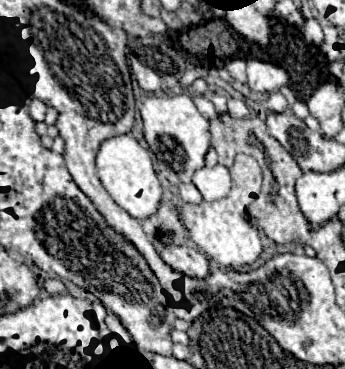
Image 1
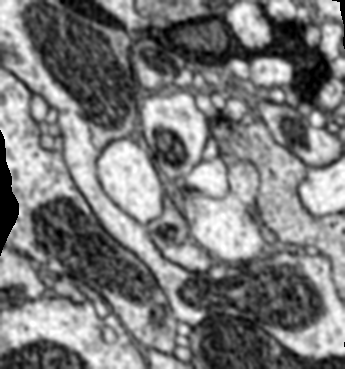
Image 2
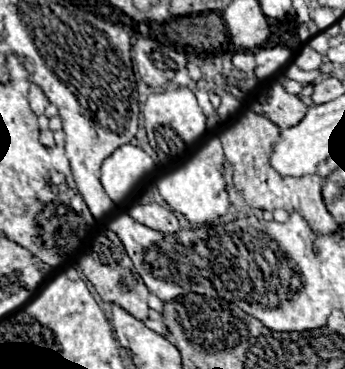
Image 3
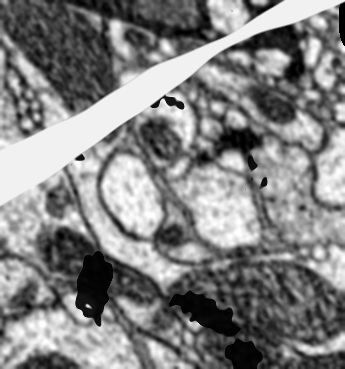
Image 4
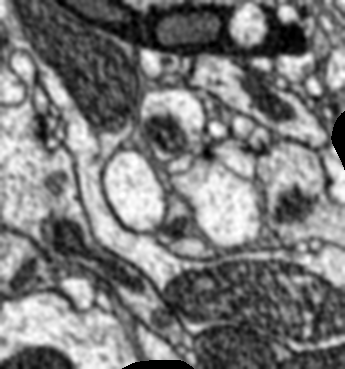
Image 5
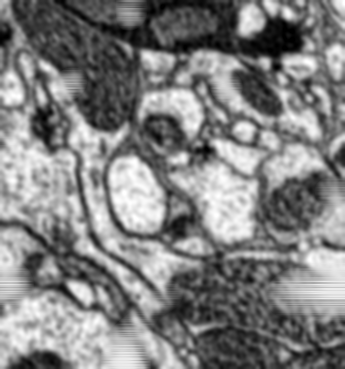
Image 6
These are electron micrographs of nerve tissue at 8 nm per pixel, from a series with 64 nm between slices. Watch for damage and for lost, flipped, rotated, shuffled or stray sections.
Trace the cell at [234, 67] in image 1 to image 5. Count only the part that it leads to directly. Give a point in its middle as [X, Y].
[264, 64]

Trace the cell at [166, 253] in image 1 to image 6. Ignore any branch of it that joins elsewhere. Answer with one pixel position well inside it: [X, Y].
[196, 246]

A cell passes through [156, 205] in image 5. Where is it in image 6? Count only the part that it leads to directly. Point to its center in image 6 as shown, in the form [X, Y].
[139, 203]

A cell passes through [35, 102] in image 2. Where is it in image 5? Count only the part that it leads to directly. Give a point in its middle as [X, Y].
[41, 101]

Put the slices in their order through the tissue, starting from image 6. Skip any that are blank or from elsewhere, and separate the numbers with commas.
6, 5, 4, 3, 2, 1

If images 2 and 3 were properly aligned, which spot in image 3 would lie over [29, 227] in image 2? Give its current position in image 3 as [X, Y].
[27, 223]

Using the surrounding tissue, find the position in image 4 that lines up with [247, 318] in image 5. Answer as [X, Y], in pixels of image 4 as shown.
[251, 318]

